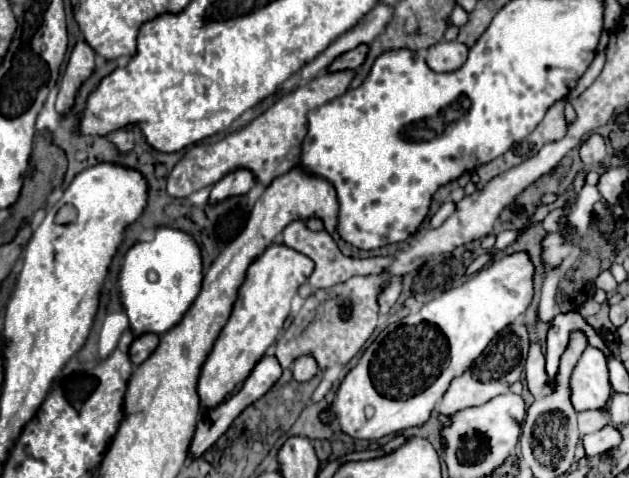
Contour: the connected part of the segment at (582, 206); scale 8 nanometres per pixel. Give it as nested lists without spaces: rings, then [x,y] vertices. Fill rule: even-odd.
[[[588,172],[585,186],[583,186],[583,190],[577,196],[573,212],[569,214],[569,222],[579,230],[579,234],[583,234],[589,228],[593,204],[601,200],[601,192],[597,190],[599,178],[600,175],[597,172]]]

